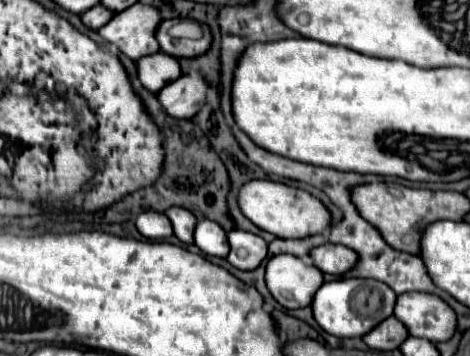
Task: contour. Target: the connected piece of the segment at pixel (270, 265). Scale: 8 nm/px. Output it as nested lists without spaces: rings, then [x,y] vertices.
[[[279,254],[279,256],[275,256],[275,258],[271,258],[267,262],[265,282],[267,282],[267,288],[271,290],[273,298],[281,306],[285,306],[289,310],[295,310],[295,308],[305,308],[305,306],[309,306],[313,302],[315,292],[323,284],[323,272],[319,272],[315,266],[305,264],[301,258],[297,258],[293,254]]]

